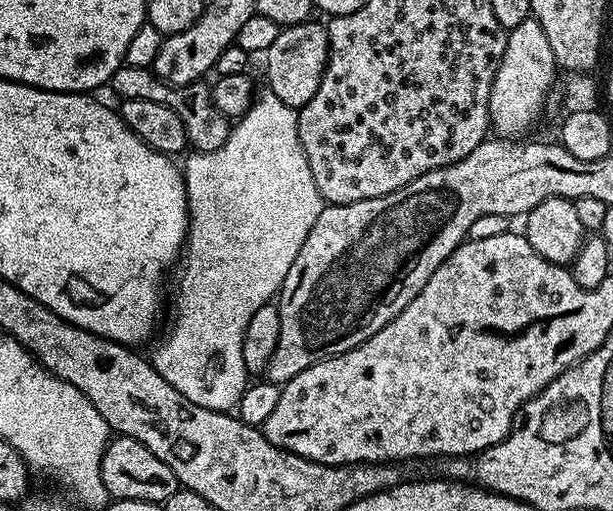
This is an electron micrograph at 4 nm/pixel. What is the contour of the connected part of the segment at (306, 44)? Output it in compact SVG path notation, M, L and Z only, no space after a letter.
M308 20L280 29L275 41L263 56L270 95L295 110L300 110L315 96L329 59L328 29L315 21Z

